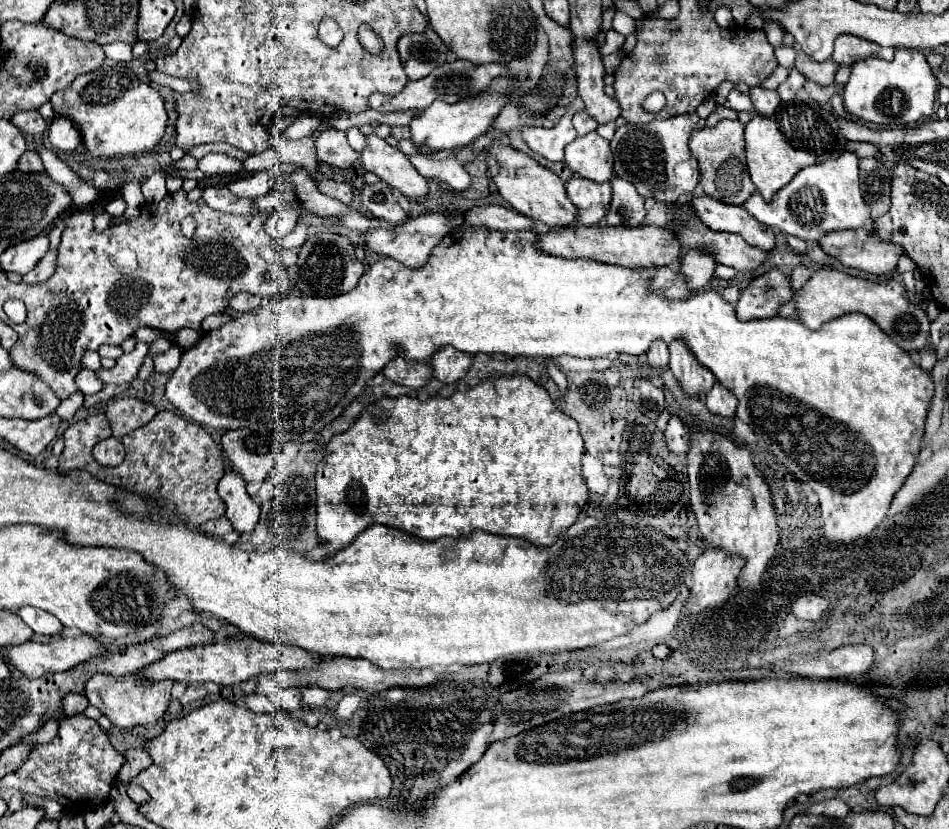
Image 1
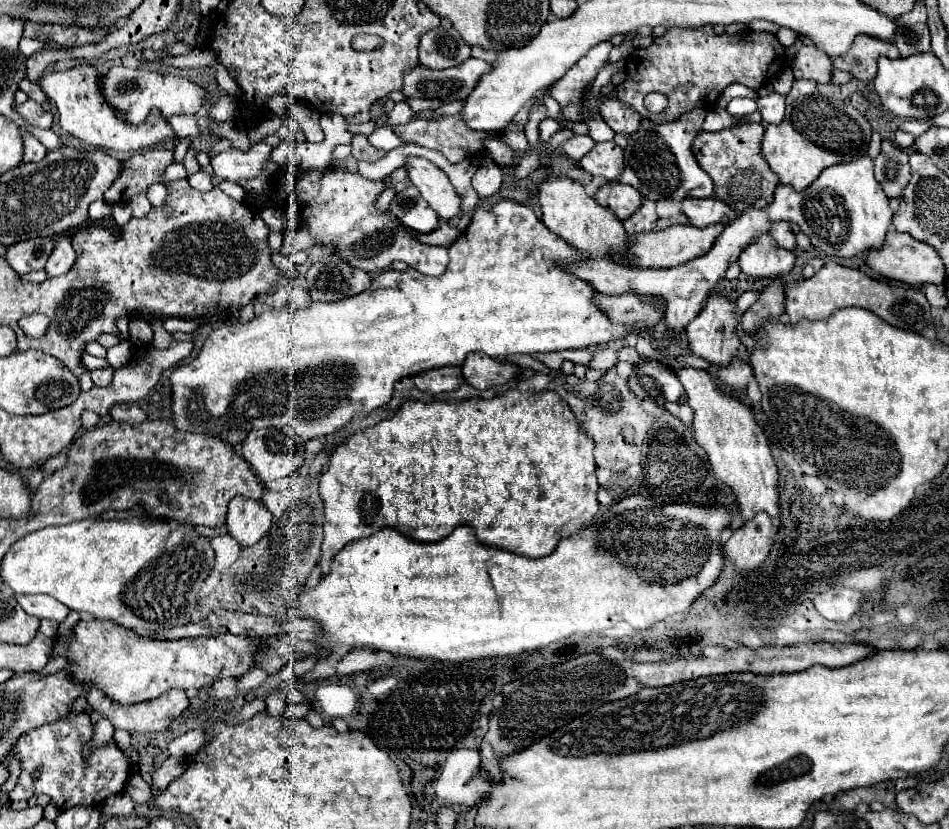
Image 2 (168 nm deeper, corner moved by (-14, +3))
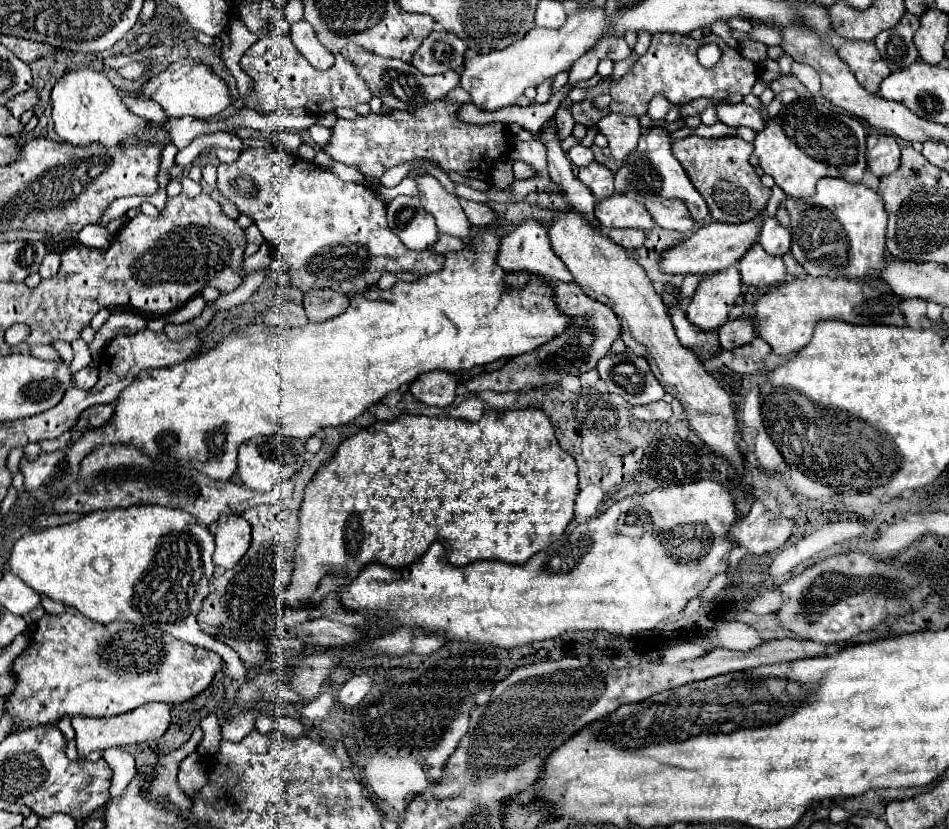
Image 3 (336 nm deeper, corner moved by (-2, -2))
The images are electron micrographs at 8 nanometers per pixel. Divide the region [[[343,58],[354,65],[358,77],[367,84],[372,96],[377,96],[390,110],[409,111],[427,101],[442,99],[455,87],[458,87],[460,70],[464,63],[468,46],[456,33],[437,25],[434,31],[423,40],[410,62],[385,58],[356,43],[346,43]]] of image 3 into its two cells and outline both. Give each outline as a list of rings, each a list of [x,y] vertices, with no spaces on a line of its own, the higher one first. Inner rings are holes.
[[[437,25],[423,40],[410,61],[423,75],[433,76],[444,71],[460,71],[468,46],[456,33]]]
[[[346,43],[343,48],[343,58],[354,65],[358,77],[361,77],[364,84],[367,84],[372,96],[377,96],[390,110],[409,111],[423,105],[427,101],[442,99],[455,87],[458,87],[460,72],[455,70],[444,71],[443,73],[428,76],[410,62],[399,59],[385,58],[356,43]]]

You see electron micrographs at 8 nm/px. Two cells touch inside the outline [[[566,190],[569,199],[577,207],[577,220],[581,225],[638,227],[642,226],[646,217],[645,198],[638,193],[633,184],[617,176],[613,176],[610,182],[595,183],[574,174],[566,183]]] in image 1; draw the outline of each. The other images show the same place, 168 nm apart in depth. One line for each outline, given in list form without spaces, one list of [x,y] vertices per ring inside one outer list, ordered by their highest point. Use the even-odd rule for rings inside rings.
[[[574,174],[566,183],[566,190],[569,199],[577,207],[577,220],[581,225],[603,225],[612,201],[610,182],[595,183]]]
[[[613,176],[610,180],[613,189],[612,201],[604,217],[603,225],[612,227],[642,226],[646,217],[645,198],[642,197],[633,184],[625,179]]]

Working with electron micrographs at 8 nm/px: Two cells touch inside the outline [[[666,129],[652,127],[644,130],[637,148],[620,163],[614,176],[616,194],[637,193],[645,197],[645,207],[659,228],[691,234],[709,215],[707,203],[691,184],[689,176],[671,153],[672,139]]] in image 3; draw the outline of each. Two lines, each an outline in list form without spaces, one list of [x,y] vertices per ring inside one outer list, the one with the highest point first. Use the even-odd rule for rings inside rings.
[[[652,127],[644,130],[639,138],[637,148],[630,157],[620,163],[620,168],[614,176],[616,194],[637,193],[641,197],[661,196],[667,200],[679,200],[686,205],[688,213],[696,224],[701,223],[709,215],[707,203],[702,195],[691,184],[689,176],[671,153],[672,139],[666,129]]]
[[[661,196],[645,198],[645,207],[659,228],[691,234],[698,229],[686,205],[679,200],[667,200]]]

